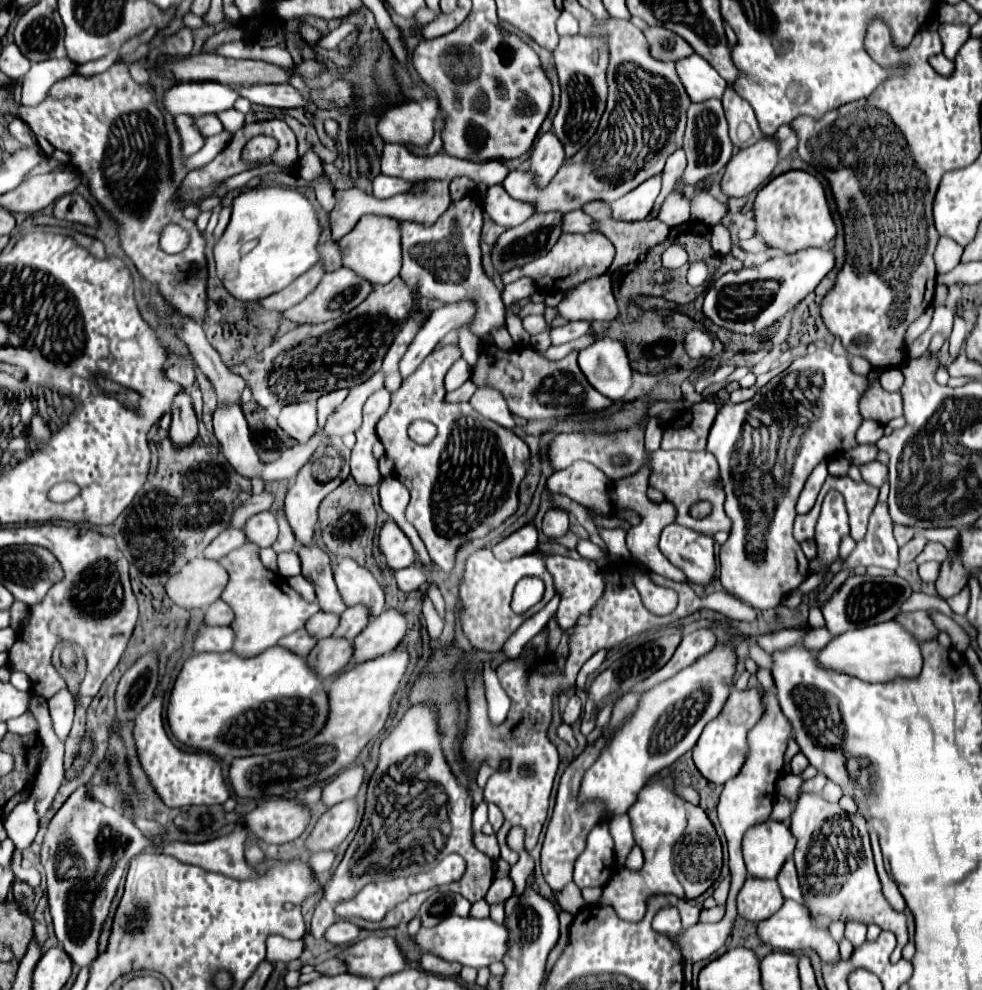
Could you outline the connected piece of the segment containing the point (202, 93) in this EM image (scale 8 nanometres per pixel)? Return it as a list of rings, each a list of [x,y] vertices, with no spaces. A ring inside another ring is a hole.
[[[184,81],[166,91],[164,105],[174,117],[180,113],[200,117],[232,109],[238,97],[236,89],[218,81]]]

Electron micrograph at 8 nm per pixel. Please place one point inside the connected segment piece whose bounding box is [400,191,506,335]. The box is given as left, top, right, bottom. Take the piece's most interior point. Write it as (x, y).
(454, 271)

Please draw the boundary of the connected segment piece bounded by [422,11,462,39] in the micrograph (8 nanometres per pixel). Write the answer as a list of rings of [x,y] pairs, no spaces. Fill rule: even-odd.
[[[454,11],[454,13],[450,13],[450,15],[444,15],[444,17],[440,17],[440,19],[432,21],[430,25],[426,25],[426,29],[424,29],[422,33],[424,33],[424,37],[426,37],[426,39],[442,37],[442,35],[446,35],[446,33],[454,31],[454,29],[456,29],[456,27],[460,27],[460,25],[462,25],[462,21],[456,21],[456,11]]]

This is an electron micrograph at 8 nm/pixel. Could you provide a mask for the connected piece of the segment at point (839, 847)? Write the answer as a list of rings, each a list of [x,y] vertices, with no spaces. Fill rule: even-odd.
[[[802,793],[796,809],[792,813],[790,831],[796,837],[794,861],[800,877],[800,887],[804,891],[806,907],[816,917],[820,927],[828,927],[830,921],[862,921],[876,923],[882,929],[892,931],[897,939],[893,963],[900,960],[900,953],[908,943],[908,925],[906,915],[892,909],[882,893],[882,885],[874,867],[870,839],[866,831],[866,821],[850,815],[850,825],[828,825],[842,817],[844,811],[836,803],[824,801],[816,793]],[[858,865],[858,867],[854,867]]]

